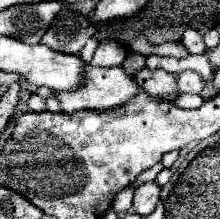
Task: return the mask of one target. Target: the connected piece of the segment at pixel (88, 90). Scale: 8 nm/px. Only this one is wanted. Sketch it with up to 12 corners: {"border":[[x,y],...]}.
{"border":[[121,66],[91,68],[77,92],[55,92],[63,112],[113,110],[141,92]]}

